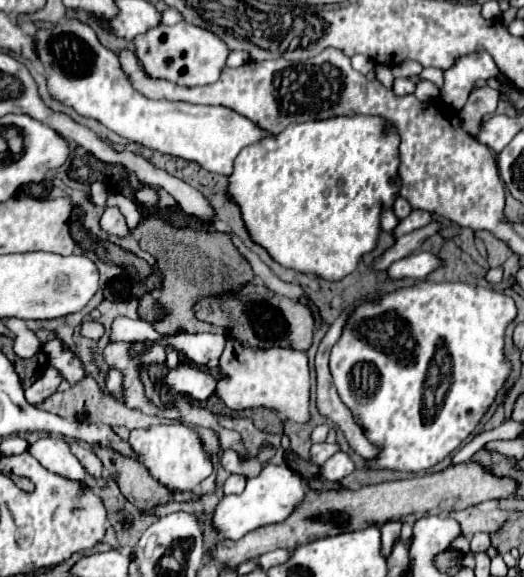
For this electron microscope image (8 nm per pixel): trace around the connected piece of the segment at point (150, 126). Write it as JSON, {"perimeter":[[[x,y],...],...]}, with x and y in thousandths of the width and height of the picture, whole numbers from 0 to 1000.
{"perimeter":[[[132,33],[109,40],[101,50],[71,54],[67,68],[74,106],[94,130],[90,147],[97,165],[139,185],[151,199],[185,206],[246,244],[261,244],[319,269],[372,279],[403,300],[437,307],[437,300],[445,300],[445,279],[464,255],[517,237],[513,227],[433,185],[326,179],[273,168],[239,137],[235,123],[227,120],[223,95],[200,85],[181,64],[181,54],[151,33]]]}

